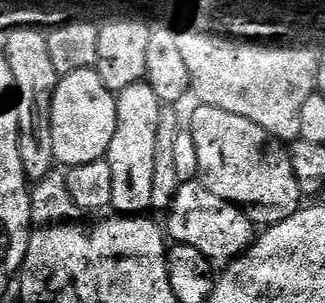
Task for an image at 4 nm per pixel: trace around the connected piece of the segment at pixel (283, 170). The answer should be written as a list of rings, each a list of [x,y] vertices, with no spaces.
[[[201,105],[196,115],[189,117],[189,133],[196,143],[198,177],[202,185],[220,195],[228,203],[245,213],[249,221],[258,227],[284,223],[303,208],[304,194],[296,183],[289,152],[283,142],[270,136],[264,127],[232,115],[232,111],[220,111],[220,107]]]

